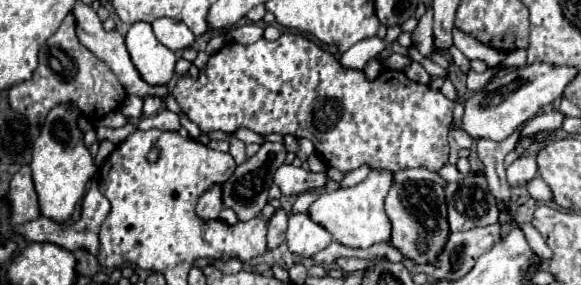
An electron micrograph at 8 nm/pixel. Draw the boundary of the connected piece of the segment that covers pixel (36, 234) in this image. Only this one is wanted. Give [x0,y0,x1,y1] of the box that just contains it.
[16,183,110,255]

